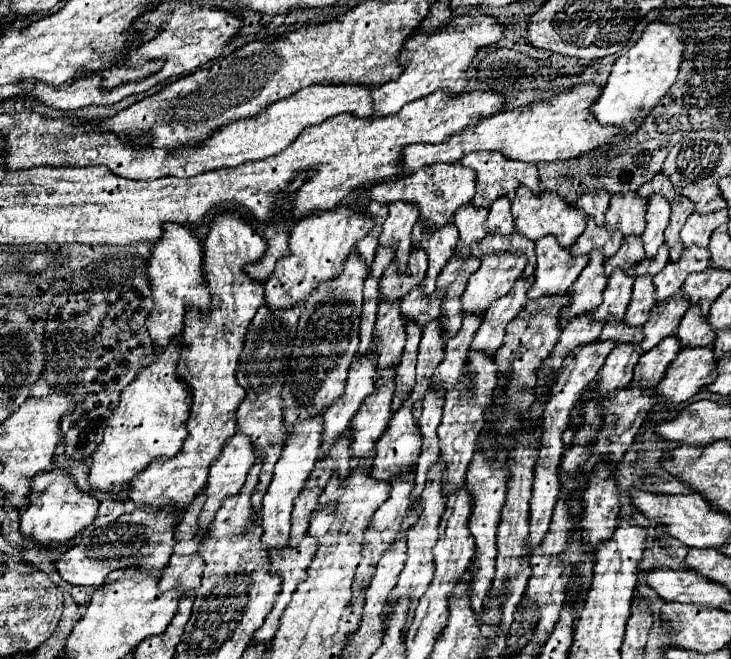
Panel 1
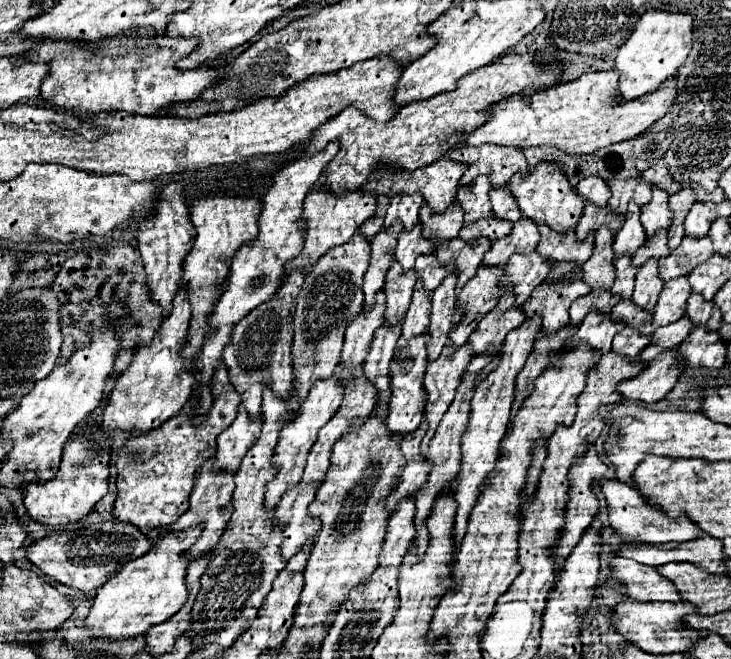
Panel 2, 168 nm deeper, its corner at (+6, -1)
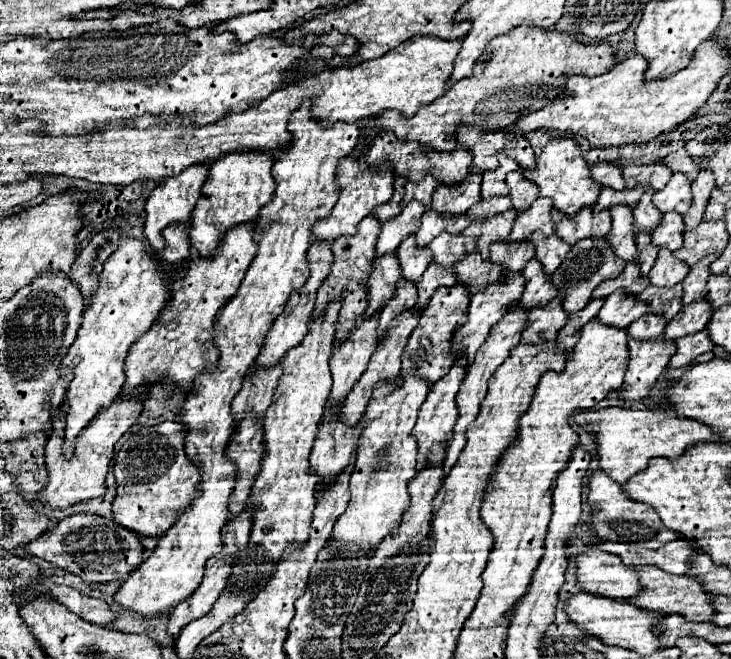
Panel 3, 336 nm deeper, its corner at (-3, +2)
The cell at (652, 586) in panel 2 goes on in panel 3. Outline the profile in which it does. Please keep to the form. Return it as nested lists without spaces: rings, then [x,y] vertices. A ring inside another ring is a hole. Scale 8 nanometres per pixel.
[[[588,550],[576,556],[578,582],[584,592],[606,596],[606,598],[634,598],[640,594],[640,578],[636,566],[626,566],[618,556]]]

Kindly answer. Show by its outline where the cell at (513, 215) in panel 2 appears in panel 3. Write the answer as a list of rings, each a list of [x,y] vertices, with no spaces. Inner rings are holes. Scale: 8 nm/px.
[[[510,172],[506,176],[506,184],[510,188],[510,198],[518,214],[528,210],[528,206],[538,198],[538,188],[532,186],[532,182],[522,176],[522,172]]]

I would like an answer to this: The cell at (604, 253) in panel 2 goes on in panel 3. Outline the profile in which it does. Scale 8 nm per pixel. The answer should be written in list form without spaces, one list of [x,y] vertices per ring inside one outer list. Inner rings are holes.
[[[614,206],[612,214],[612,230],[608,234],[610,246],[618,258],[624,262],[636,262],[636,234],[632,230],[632,210],[628,206]]]

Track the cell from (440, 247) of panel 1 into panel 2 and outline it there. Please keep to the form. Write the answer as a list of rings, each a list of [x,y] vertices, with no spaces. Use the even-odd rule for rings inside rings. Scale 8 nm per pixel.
[[[453,203],[449,205],[447,211],[443,213],[435,213],[431,207],[423,205],[421,213],[419,213],[419,221],[423,225],[423,235],[429,237],[431,241],[435,241],[437,245],[441,241],[449,241],[455,239],[459,229],[463,227],[463,209],[461,205]]]

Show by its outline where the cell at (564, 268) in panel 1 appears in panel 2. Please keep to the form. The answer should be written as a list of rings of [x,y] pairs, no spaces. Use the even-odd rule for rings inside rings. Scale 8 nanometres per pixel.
[[[539,225],[539,233],[541,239],[537,245],[537,253],[551,259],[553,263],[575,261],[581,265],[593,253],[595,233],[589,233],[583,241],[577,239],[575,229],[569,229],[567,233],[555,233],[553,229],[547,229],[547,225]]]

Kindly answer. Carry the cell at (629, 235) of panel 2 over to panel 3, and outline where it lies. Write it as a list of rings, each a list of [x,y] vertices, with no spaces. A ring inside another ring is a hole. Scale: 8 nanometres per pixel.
[[[644,188],[644,194],[638,202],[634,212],[634,232],[652,232],[656,228],[656,222],[660,222],[662,214],[652,206],[652,188]]]

